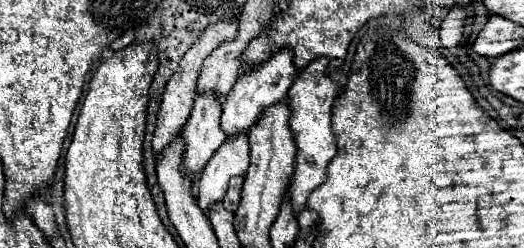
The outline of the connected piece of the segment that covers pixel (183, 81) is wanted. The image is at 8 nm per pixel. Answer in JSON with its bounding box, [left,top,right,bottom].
[153,21,237,159]

